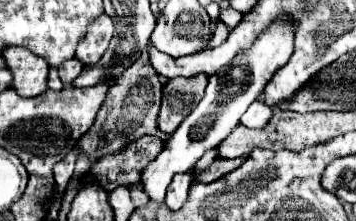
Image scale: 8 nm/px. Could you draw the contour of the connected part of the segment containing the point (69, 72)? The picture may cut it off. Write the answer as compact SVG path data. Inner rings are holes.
M75 57L69 59L69 61L65 61L65 63L59 67L59 77L61 77L63 85L71 85L73 79L81 73L81 69L83 69L83 65L81 65L81 61L77 61Z

